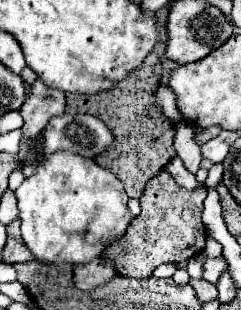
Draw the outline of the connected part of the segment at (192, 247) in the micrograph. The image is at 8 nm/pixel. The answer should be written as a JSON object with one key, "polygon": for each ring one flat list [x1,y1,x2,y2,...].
{"polygon":[[167,169,159,171,155,177,147,181,145,193,141,201,141,213,131,221,125,235,113,241,105,251,103,259,109,259,117,273,125,277,149,277,163,263,179,263,197,255,205,247,205,225,201,221,203,201,207,197,207,189,183,189,175,183]]}

